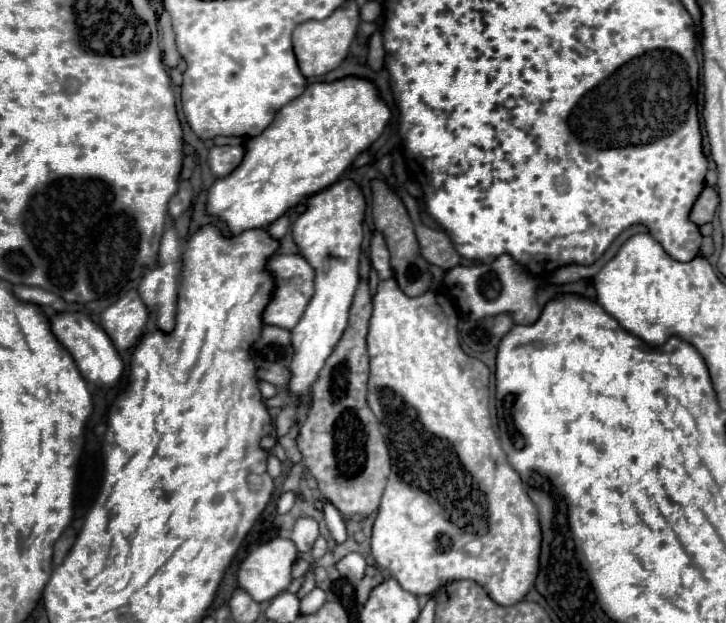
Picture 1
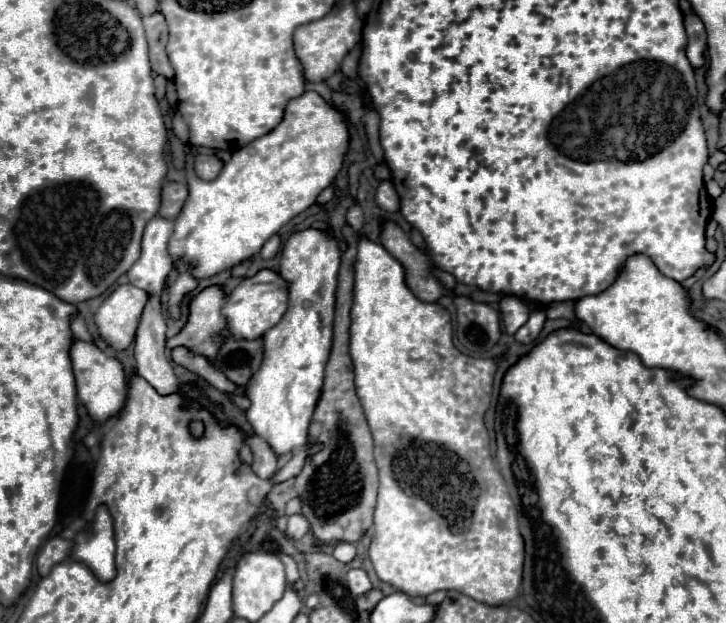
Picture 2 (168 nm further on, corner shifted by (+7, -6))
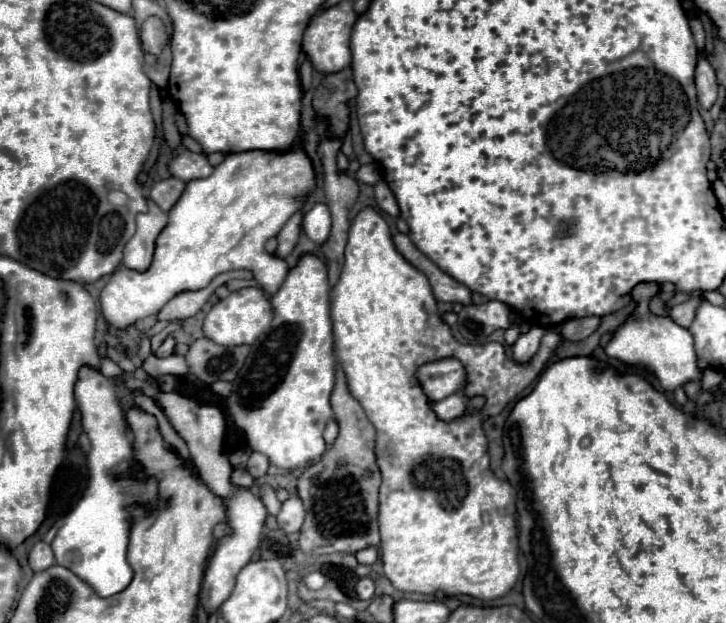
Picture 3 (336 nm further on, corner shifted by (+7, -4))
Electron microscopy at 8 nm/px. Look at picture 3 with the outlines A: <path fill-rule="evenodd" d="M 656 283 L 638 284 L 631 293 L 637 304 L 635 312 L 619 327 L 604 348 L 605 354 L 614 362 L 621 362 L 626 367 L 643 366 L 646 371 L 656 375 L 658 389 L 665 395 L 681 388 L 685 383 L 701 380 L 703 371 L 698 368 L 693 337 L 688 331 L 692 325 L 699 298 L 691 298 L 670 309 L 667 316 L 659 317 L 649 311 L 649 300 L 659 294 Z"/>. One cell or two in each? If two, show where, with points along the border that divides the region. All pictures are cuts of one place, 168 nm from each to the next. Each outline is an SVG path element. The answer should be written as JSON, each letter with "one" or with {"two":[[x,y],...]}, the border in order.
{"A":{"two":[[667,316],[677,323],[687,329]]}}

